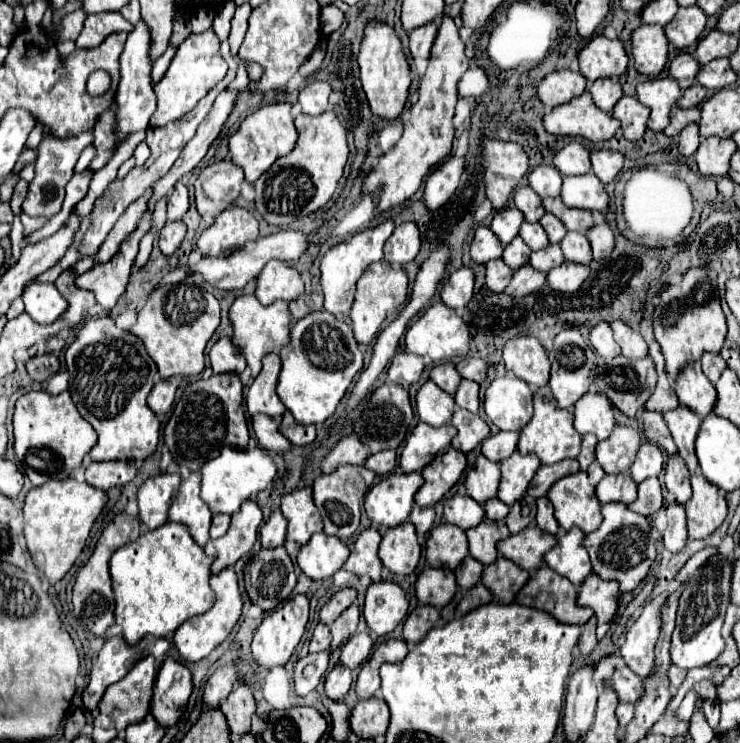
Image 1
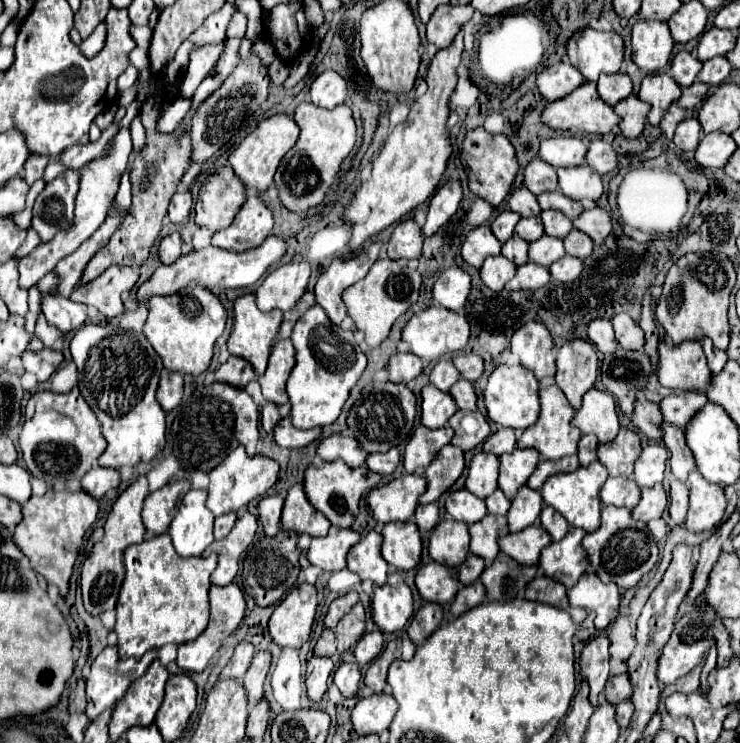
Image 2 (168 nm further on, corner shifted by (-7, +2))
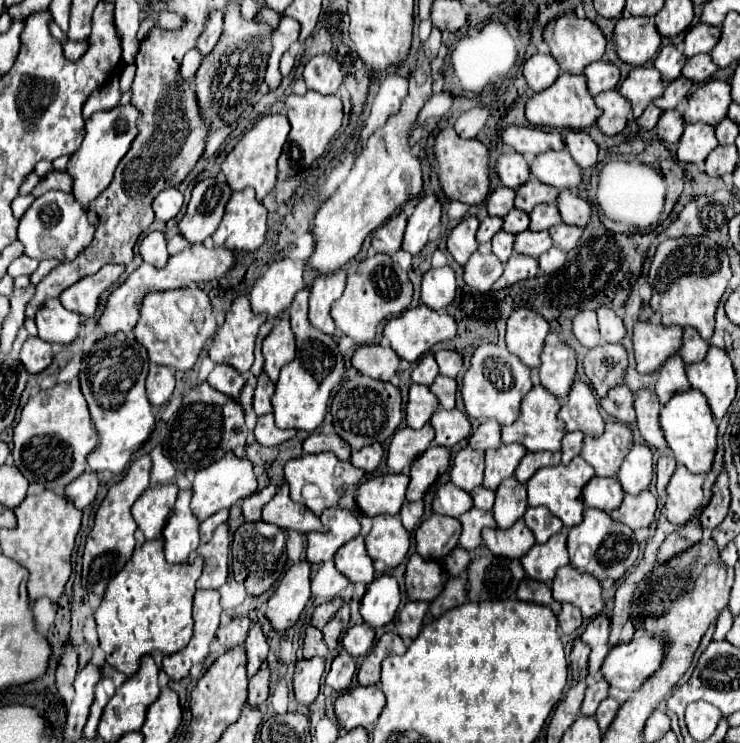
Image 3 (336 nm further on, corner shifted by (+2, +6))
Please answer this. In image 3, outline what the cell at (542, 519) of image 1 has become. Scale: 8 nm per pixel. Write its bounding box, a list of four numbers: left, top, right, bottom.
[524,506,562,544]

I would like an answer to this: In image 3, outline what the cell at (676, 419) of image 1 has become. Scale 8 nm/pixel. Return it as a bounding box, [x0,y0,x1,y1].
[654,354,690,404]

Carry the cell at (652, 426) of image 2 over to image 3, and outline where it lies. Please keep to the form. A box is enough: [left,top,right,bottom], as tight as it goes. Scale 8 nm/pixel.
[600,384,636,424]

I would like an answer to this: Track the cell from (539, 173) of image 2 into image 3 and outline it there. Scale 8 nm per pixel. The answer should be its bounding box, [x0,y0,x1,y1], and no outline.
[494,150,530,190]

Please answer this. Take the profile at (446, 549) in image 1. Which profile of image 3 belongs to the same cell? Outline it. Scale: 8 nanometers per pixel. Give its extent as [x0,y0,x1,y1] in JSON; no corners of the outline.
[416,514,460,562]

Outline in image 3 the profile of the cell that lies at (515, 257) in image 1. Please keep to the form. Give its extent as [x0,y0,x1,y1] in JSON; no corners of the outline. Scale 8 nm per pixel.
[492,232,514,262]

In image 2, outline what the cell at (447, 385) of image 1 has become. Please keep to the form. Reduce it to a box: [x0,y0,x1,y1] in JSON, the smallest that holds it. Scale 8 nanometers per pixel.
[431,360,461,392]

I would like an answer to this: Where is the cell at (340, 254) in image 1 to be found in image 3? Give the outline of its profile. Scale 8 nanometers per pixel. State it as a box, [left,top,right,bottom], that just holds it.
[308,270,346,334]

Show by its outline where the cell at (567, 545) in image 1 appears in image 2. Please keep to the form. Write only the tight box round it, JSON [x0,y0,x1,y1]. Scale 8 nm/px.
[539,528,589,588]

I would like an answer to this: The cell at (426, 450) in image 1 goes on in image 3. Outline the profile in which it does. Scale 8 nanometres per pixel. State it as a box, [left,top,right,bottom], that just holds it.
[386,424,434,474]

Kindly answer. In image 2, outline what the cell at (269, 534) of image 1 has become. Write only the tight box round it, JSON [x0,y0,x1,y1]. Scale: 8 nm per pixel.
[259,496,283,536]

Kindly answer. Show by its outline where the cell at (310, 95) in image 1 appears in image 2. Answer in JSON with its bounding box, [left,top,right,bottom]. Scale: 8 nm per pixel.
[311,70,347,108]

